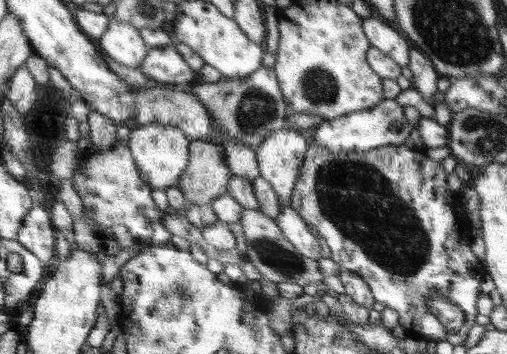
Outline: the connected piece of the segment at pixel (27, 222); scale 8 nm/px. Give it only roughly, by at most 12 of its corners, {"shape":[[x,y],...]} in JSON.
{"shape":[[34,207],[16,240],[50,268],[55,227],[48,210]]}

